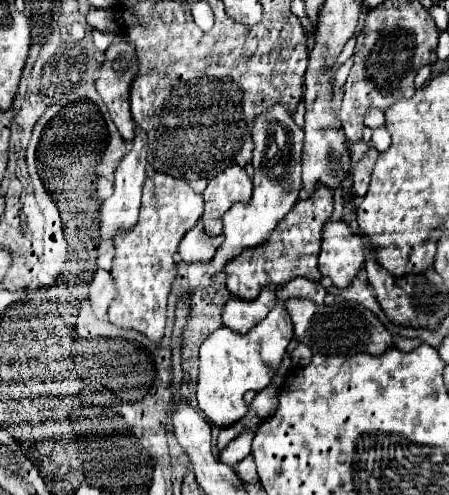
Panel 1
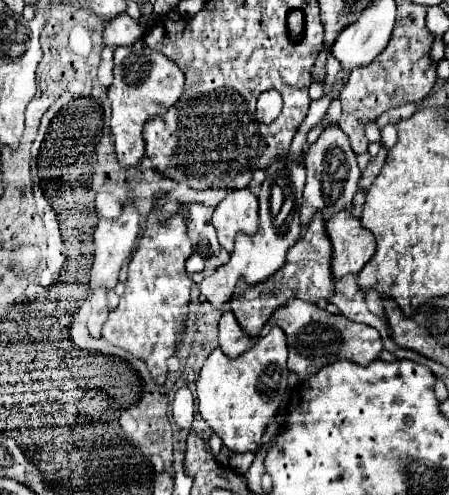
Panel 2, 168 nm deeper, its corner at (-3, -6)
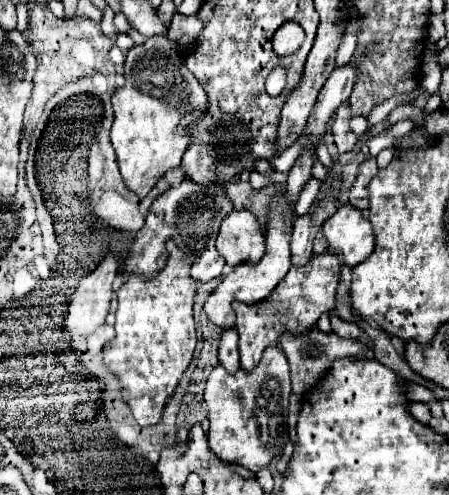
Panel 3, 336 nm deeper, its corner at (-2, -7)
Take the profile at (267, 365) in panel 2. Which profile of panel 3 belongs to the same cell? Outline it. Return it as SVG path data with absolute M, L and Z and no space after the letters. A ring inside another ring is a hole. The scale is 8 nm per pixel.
M266 348L260 364L252 372L244 372L242 368L234 374L228 374L222 364L218 364L206 384L204 392L204 402L208 406L208 420L210 420L210 430L208 430L208 446L210 450L228 464L240 464L252 472L258 472L262 468L268 468L274 456L280 456L284 452L284 446L288 442L288 402L292 394L292 384L290 384L290 370L288 370L288 360L280 348Z

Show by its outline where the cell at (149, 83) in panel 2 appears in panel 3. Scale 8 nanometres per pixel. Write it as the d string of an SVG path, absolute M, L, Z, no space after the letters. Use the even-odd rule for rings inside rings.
M148 38L146 44L134 46L126 54L126 84L124 88L116 90L112 96L114 106L114 124L112 124L112 146L118 156L120 172L124 184L140 198L144 198L152 186L172 168L178 168L186 148L190 146L190 128L204 118L208 112L208 96L204 88L198 84L194 74L182 64L182 58L176 52L176 44L168 38Z

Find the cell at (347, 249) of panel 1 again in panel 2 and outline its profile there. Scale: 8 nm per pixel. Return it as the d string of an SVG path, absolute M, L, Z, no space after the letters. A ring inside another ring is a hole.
M341 211L325 225L331 239L331 271L333 279L341 279L347 273L359 273L373 257L375 237L369 229L361 227L359 219Z

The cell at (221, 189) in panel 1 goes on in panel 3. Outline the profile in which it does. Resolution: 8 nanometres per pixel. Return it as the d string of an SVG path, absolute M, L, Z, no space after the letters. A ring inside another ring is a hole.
M234 210L224 218L216 240L228 266L256 264L264 254L264 234L250 210Z

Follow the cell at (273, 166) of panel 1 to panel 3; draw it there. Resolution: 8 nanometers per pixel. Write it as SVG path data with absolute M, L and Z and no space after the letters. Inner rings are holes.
M278 192L272 200L270 200L270 210L268 210L268 232L266 232L266 254L262 256L262 260L258 264L240 264L234 268L232 274L224 276L220 286L216 288L214 294L208 296L206 304L204 304L204 312L208 314L210 322L214 322L218 328L226 330L226 328L234 328L234 310L228 310L228 306L232 302L244 302L244 304L256 304L266 300L272 294L272 288L278 286L278 282L286 276L286 272L290 270L290 204L284 198L284 192Z

